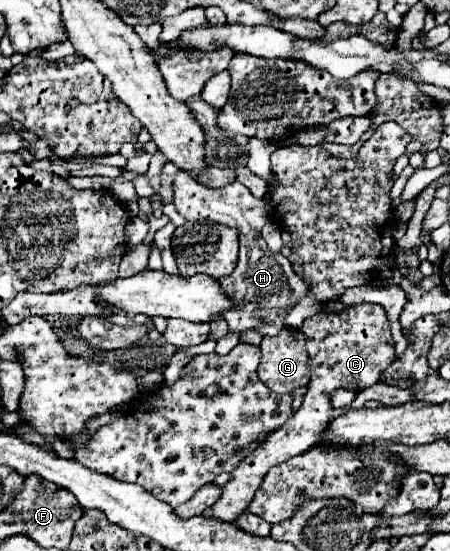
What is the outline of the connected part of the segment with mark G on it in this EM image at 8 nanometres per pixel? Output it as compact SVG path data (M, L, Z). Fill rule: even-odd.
M284 328L278 336L264 336L262 340L262 360L258 366L258 376L264 384L276 394L290 394L294 388L306 386L310 382L310 368L308 368L308 352L306 340L300 330Z

